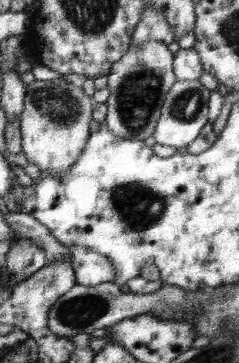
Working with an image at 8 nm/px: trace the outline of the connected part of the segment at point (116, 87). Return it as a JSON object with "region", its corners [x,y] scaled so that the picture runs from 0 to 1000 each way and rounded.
{"region":[[[615,113],[573,132],[548,132],[448,209],[464,248],[448,289],[444,347],[523,383],[607,386],[640,372],[669,320],[669,295],[724,229],[741,220],[724,198],[728,149],[690,118]]]}

